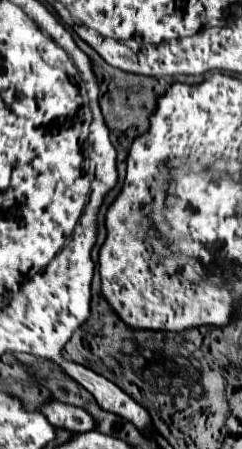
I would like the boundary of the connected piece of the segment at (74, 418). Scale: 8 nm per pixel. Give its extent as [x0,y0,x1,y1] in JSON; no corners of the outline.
[41,402,95,432]

